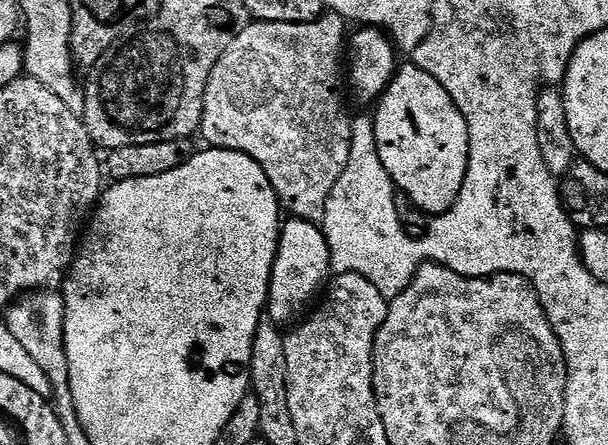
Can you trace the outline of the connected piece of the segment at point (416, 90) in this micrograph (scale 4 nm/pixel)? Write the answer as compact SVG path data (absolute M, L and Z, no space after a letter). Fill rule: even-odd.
M411 65L397 70L375 107L374 133L386 173L420 210L445 215L458 201L468 176L470 133L466 117L436 78Z

